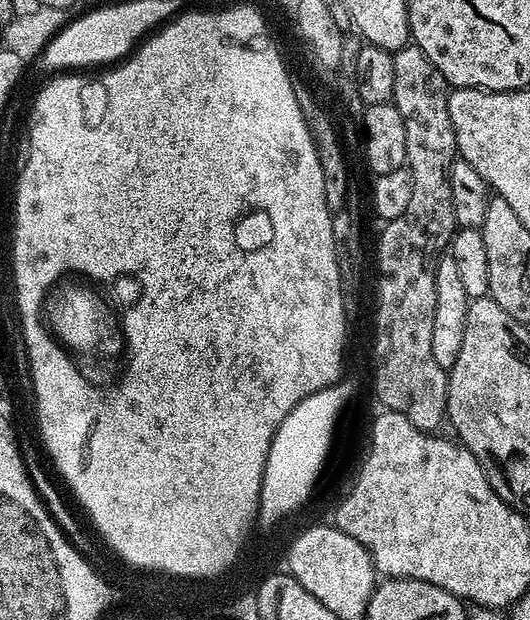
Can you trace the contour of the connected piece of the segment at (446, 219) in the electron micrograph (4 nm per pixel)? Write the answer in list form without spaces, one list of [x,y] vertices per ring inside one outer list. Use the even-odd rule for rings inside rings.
[[[408,43],[394,53],[396,84],[392,87],[393,104],[404,119],[405,168],[412,175],[412,199],[408,211],[388,221],[387,227],[377,234],[382,242],[382,303],[378,318],[378,386],[372,389],[383,410],[404,415],[412,427],[433,434],[447,420],[446,390],[447,370],[436,363],[432,356],[432,318],[436,315],[436,267],[438,258],[447,252],[450,238],[456,232],[452,211],[452,187],[448,187],[450,168],[458,157],[456,131],[452,127],[452,115],[448,115],[448,99],[451,86],[436,71],[432,59],[420,51],[420,47]]]

